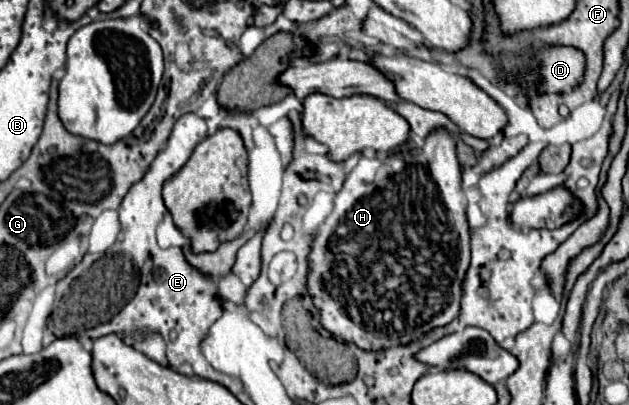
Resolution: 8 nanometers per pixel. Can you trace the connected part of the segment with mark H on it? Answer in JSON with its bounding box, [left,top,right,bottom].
[307,130,469,350]

